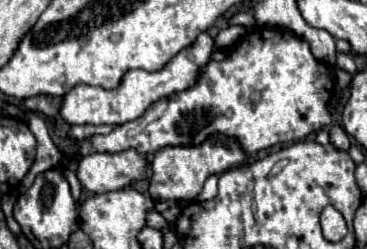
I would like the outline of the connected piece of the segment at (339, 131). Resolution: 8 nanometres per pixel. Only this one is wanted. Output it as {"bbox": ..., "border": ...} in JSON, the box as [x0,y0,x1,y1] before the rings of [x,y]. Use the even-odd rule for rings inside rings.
{"bbox":[329,126,351,150],"border":[[[333,126],[333,128],[329,130],[329,142],[331,142],[337,150],[349,150],[349,146],[351,146],[351,140],[349,140],[349,136],[345,134],[345,130],[343,130],[341,126]]]}

